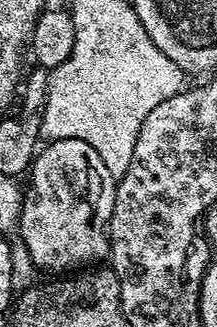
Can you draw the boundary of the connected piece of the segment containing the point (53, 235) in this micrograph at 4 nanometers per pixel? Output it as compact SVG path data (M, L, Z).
M53 139L47 148L36 154L30 168L31 184L26 184L23 197L23 212L19 222L19 234L33 257L40 272L71 273L86 268L94 259L106 260L109 255L109 224L115 204L115 184L109 169L97 157L97 149L85 141L76 139Z

